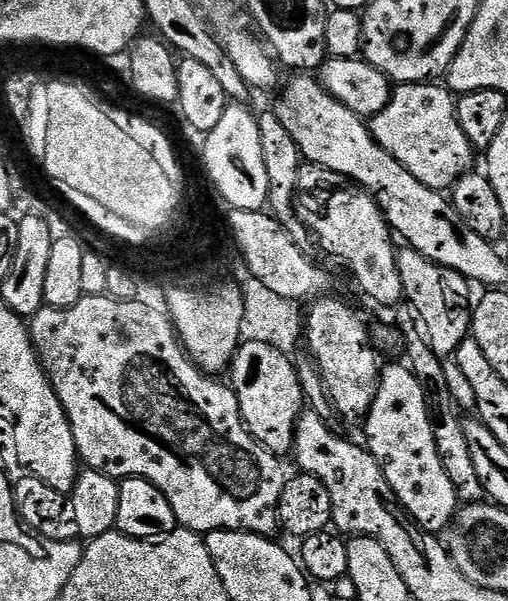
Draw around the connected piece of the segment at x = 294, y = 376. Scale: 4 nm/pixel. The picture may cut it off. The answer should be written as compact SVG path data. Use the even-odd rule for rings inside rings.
M244 340L235 350L235 356L230 362L229 373L231 372L230 387L235 389L235 397L239 403L239 413L243 424L251 432L251 436L258 444L275 453L276 456L286 457L295 447L295 428L299 425L299 417L305 411L305 397L303 387L299 381L299 369L293 363L288 353L275 349L273 346L263 342Z

